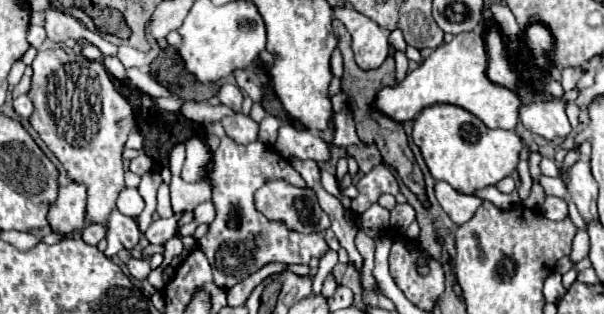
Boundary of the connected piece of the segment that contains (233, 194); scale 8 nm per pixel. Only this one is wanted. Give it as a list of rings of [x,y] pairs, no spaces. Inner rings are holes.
[[[222,137],[220,147],[212,155],[214,155],[214,163],[210,169],[210,183],[212,183],[212,203],[216,207],[216,219],[208,225],[208,233],[198,241],[198,247],[208,257],[214,273],[214,283],[218,287],[230,289],[234,287],[234,283],[240,283],[242,279],[246,279],[246,275],[252,275],[254,271],[258,271],[258,267],[272,261],[286,263],[286,265],[290,263],[308,265],[312,257],[320,259],[330,249],[322,233],[298,235],[282,227],[282,223],[270,223],[268,219],[262,219],[262,215],[258,215],[252,195],[264,181],[286,179],[288,183],[294,183],[298,187],[306,185],[304,179],[292,169],[292,165],[284,157],[280,157],[274,149],[270,151],[272,157],[268,161],[268,167],[266,163],[260,163],[264,157],[264,149],[258,149],[258,141],[240,145],[240,143],[234,143],[230,137]],[[248,157],[254,159],[252,161],[254,165],[248,163]],[[250,167],[256,167],[258,171],[248,171]]]

